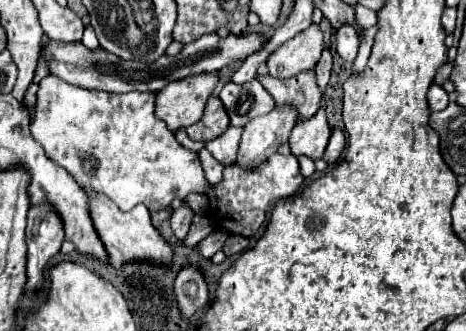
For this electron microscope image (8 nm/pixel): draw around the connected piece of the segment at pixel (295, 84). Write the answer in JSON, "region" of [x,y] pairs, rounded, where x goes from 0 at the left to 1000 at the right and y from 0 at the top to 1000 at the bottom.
{"region":[[[674,208],[648,215],[622,239],[588,239],[579,227],[549,227],[549,239],[575,269],[592,317],[631,317],[639,329],[639,360],[661,360],[687,329],[687,269]]]}

